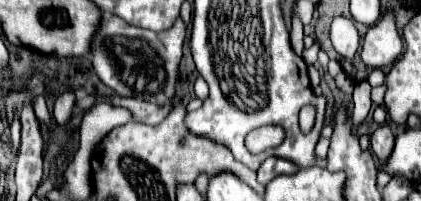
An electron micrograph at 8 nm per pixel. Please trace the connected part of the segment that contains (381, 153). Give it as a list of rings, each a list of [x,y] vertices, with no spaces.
[[[386,124],[378,126],[378,128],[370,134],[370,148],[372,148],[372,152],[376,154],[376,158],[378,158],[380,162],[388,160],[392,148],[394,148],[394,134],[392,134],[392,130],[390,130]]]

